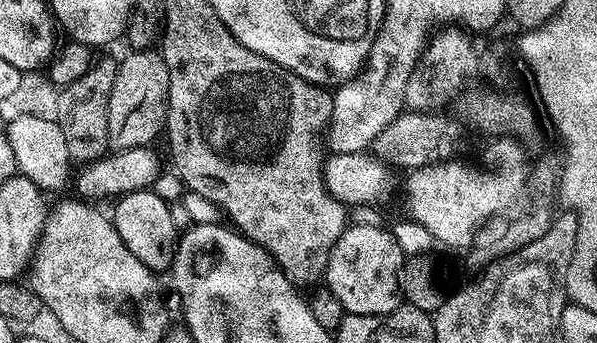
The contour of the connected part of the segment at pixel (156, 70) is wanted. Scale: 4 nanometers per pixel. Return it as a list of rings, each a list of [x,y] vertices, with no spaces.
[[[131,51],[127,53],[127,57],[118,62],[116,79],[112,82],[112,90],[109,92],[108,100],[108,134],[109,134],[109,144],[113,151],[120,150],[131,150],[132,147],[147,146],[153,143],[153,139],[158,135],[161,135],[163,128],[165,127],[166,121],[166,102],[167,102],[167,92],[168,92],[168,68],[164,64],[162,57],[159,53],[153,51]]]

